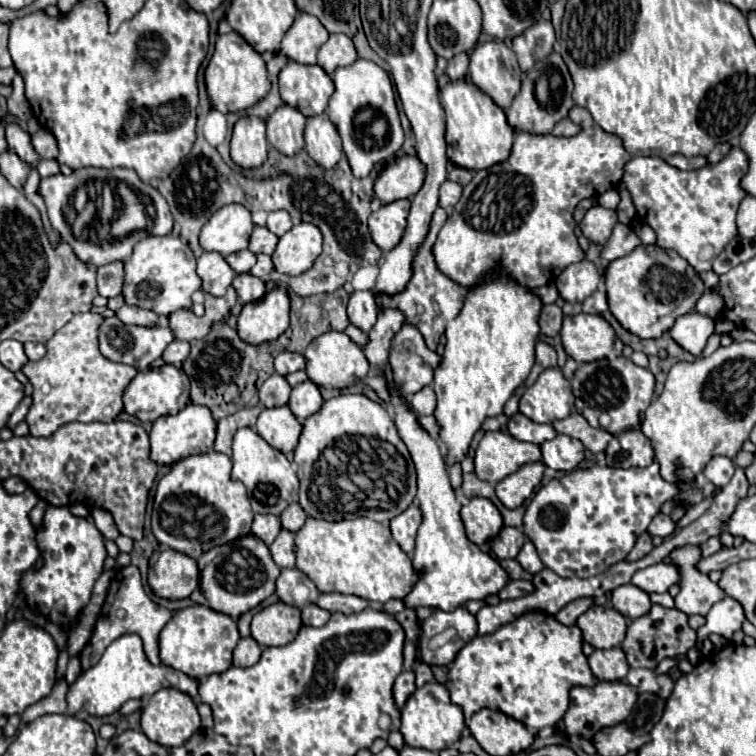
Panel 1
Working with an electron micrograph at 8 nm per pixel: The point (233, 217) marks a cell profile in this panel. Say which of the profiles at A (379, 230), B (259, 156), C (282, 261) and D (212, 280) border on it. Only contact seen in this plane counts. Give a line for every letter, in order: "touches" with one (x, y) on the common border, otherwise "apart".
A: apart
B: apart
C: apart
D: touches (215, 252)

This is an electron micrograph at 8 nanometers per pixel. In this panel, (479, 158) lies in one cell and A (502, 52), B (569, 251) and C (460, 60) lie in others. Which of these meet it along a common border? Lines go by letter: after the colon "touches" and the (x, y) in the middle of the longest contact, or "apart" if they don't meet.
A: touches (485, 93)
B: touches (503, 160)
C: touches (458, 80)

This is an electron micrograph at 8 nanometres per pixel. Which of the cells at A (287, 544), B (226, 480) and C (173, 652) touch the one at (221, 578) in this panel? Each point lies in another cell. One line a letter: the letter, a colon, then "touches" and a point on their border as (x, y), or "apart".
A: touches (272, 557)
B: touches (222, 544)
C: touches (220, 612)

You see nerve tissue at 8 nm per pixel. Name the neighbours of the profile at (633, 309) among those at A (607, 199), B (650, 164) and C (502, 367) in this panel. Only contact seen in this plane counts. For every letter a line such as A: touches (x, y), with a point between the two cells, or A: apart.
A: apart
B: touches (680, 256)
C: apart

